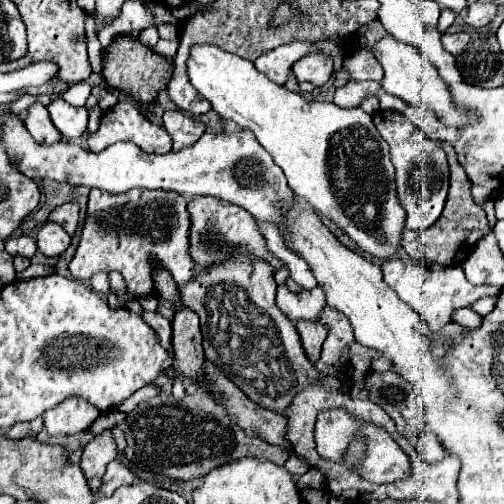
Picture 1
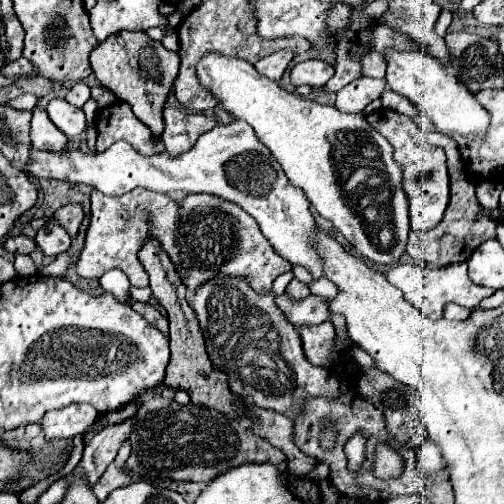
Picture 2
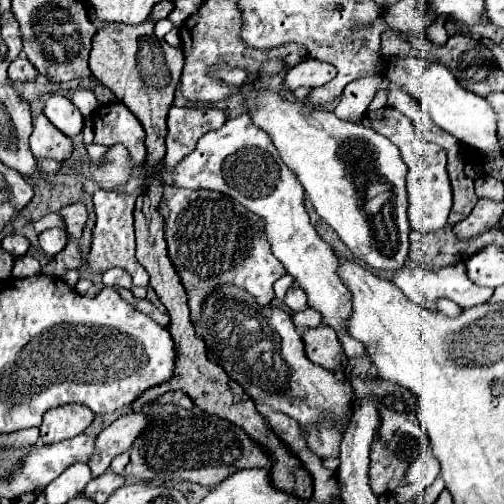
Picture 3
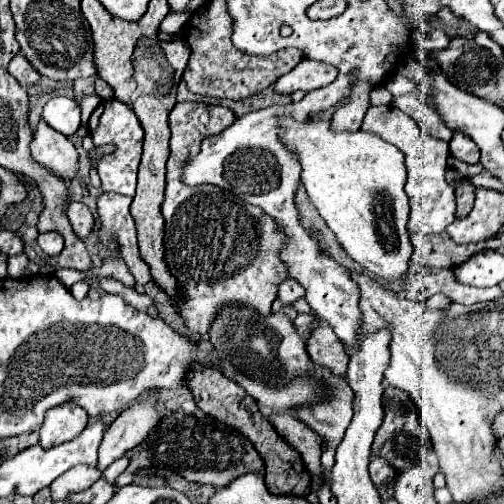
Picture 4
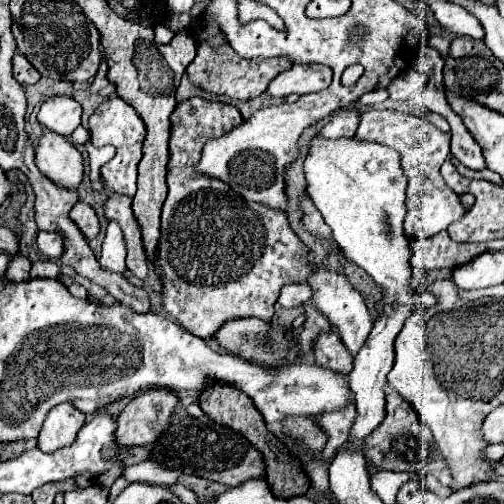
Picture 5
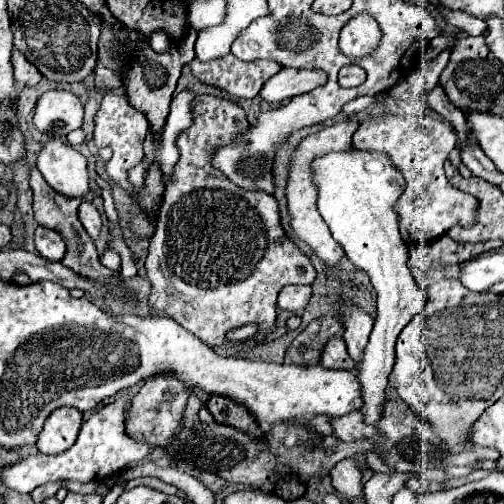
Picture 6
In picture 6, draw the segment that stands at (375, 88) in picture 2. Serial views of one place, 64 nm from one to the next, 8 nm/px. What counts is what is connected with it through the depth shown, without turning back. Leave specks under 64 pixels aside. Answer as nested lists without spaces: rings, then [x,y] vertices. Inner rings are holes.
[[[340,120],[330,128],[324,128],[316,134],[306,136],[296,146],[290,158],[290,166],[288,166],[290,174],[288,174],[288,184],[286,184],[286,208],[290,214],[290,228],[320,258],[324,266],[338,266],[338,262],[344,258],[344,250],[332,238],[332,234],[328,232],[328,226],[324,224],[322,216],[316,210],[316,186],[312,184],[312,160],[326,156],[328,152],[336,152],[336,150],[346,152],[348,148],[352,148],[352,134],[356,132],[356,128],[358,128],[356,120]]]

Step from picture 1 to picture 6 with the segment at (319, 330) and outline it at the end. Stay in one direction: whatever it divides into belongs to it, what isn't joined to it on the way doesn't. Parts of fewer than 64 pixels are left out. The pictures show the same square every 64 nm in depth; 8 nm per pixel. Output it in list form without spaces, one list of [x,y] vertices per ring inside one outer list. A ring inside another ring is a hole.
[[[332,338],[324,352],[322,352],[322,360],[320,366],[324,368],[334,368],[334,370],[352,370],[356,366],[356,362],[348,356],[346,352],[346,344],[342,338]]]

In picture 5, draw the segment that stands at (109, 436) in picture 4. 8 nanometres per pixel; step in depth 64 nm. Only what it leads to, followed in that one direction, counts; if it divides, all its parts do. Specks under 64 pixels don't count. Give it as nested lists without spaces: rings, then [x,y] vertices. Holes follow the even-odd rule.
[[[150,388],[144,390],[142,394],[138,394],[136,398],[132,398],[126,408],[120,412],[118,416],[118,428],[116,428],[116,440],[118,444],[126,444],[126,446],[148,446],[152,442],[156,442],[162,432],[168,428],[168,424],[172,422],[172,414],[176,410],[180,402],[180,396],[176,390],[172,388]]]

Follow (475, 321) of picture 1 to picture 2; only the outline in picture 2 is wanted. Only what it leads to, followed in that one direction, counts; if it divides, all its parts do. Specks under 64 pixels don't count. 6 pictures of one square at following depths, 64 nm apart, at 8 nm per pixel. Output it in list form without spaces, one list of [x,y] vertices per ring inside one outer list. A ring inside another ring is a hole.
[[[448,304],[448,308],[444,308],[444,316],[448,320],[464,320],[470,316],[470,310],[462,308],[462,306],[456,306],[456,304]]]

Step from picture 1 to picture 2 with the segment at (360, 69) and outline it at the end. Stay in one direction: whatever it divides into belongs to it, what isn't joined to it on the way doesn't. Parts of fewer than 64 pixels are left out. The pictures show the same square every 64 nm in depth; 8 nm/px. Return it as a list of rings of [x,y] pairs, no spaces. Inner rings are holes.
[[[368,52],[362,60],[362,74],[372,78],[384,78],[384,56],[380,52]]]

